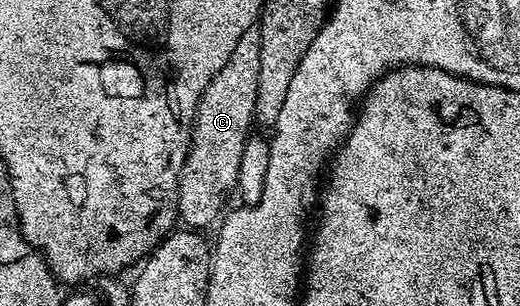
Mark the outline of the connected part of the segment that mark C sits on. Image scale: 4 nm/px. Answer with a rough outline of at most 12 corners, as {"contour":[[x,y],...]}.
{"contour":[[259,28],[198,102],[179,220],[216,223],[255,126]]}

